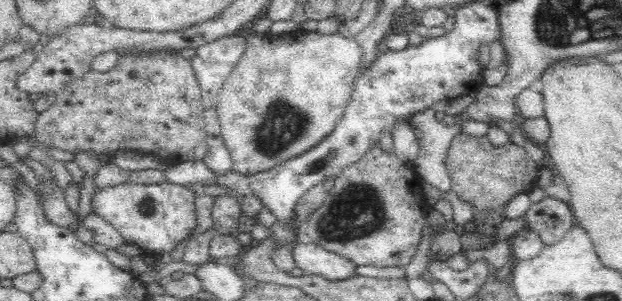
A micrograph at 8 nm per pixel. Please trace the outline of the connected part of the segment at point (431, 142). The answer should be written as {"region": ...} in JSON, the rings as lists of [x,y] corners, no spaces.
{"region":[[[425,108],[409,116],[410,122],[421,131],[419,153],[414,160],[416,174],[421,183],[427,182],[446,193],[452,188],[452,180],[446,169],[445,157],[453,138],[461,132],[461,121],[453,126],[445,126],[435,119],[435,111]]]}

